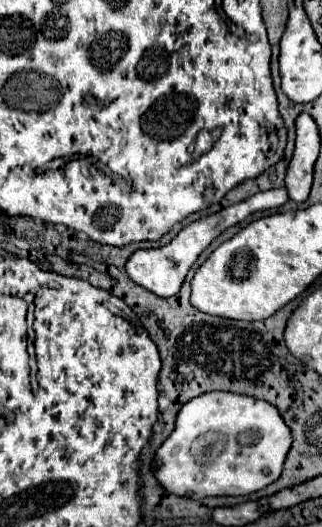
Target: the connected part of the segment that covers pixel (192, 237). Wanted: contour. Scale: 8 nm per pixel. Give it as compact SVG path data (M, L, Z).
M268 189L268 191L260 191L252 197L248 197L246 201L242 203L236 203L236 205L230 205L226 209L222 209L220 213L216 215L208 215L208 217L202 217L194 223L190 223L188 227L184 227L168 245L160 247L160 249L140 249L136 251L128 263L126 263L126 271L130 275L130 279L134 283L138 283L140 287L152 291L154 295L158 297L172 297L180 291L182 287L182 281L188 273L188 269L194 265L194 261L200 257L200 253L222 233L226 231L228 227L234 227L236 223L244 221L248 215L256 213L256 211L262 211L262 209L276 209L280 205L284 205L288 201L288 193L286 189Z

